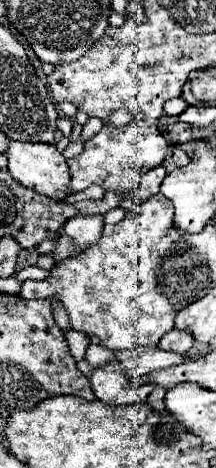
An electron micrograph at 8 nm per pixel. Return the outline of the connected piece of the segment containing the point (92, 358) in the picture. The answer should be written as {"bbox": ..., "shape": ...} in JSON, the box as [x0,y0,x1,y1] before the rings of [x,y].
{"bbox":[86,344,114,368],"shape":[[[90,344],[88,346],[88,350],[86,350],[86,360],[96,368],[96,366],[100,366],[100,364],[104,364],[104,362],[108,362],[108,360],[112,360],[114,358],[114,354],[110,352],[110,350],[104,350],[102,346],[98,346],[98,344]]]}

